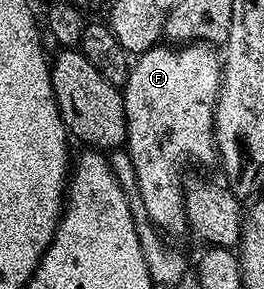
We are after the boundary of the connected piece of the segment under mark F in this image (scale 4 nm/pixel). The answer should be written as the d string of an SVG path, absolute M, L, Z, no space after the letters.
M195 41L193 44L156 44L133 59L122 90L124 116L126 117L125 153L130 155L134 169L134 186L142 201L145 217L159 231L169 226L182 226L186 221L183 202L183 179L178 179L182 158L195 158L198 162L214 162L214 109L222 87L222 64L213 45Z

